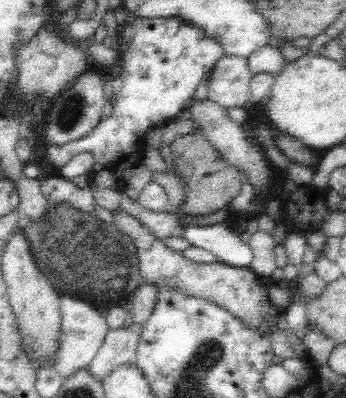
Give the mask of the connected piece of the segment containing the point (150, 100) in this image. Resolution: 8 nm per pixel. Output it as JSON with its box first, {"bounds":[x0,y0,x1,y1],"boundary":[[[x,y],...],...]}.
{"bounds":[35,16,226,215],"boundary":[[[181,16],[135,17],[131,24],[134,34],[127,51],[120,57],[122,88],[113,96],[108,111],[97,127],[81,139],[65,145],[46,144],[36,151],[35,157],[49,159],[53,165],[65,164],[85,151],[94,157],[90,180],[85,188],[77,187],[59,175],[39,177],[41,191],[50,207],[66,203],[76,211],[94,215],[96,205],[93,191],[118,190],[122,187],[123,171],[142,163],[147,131],[161,127],[185,108],[185,102],[194,97],[203,77],[207,77],[217,61],[226,54],[217,38],[209,36],[203,28]]]}

